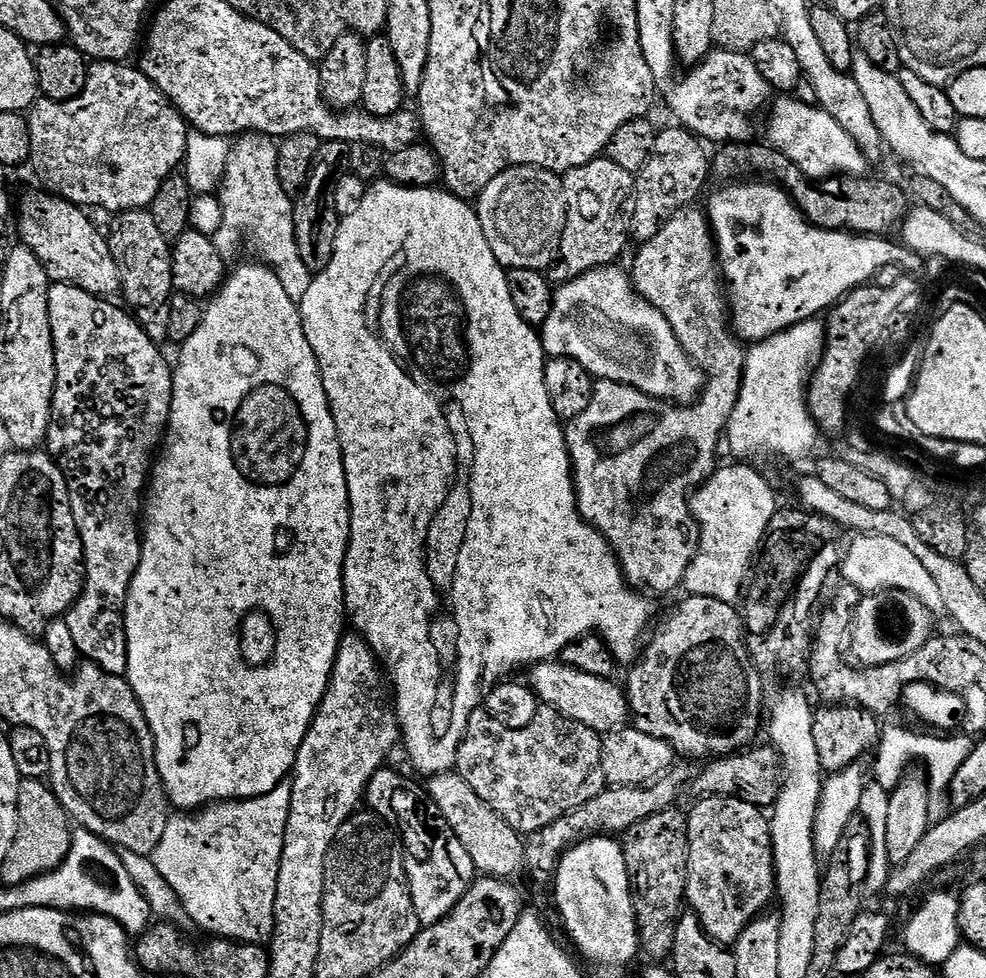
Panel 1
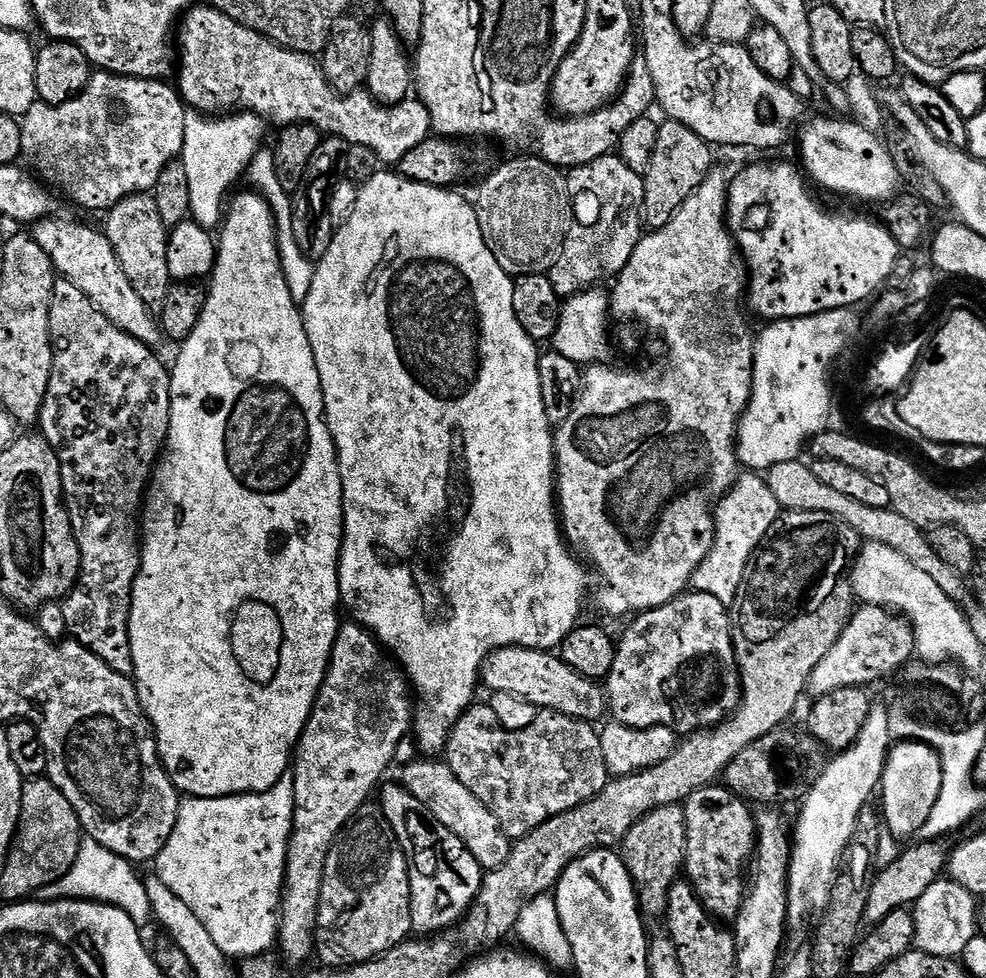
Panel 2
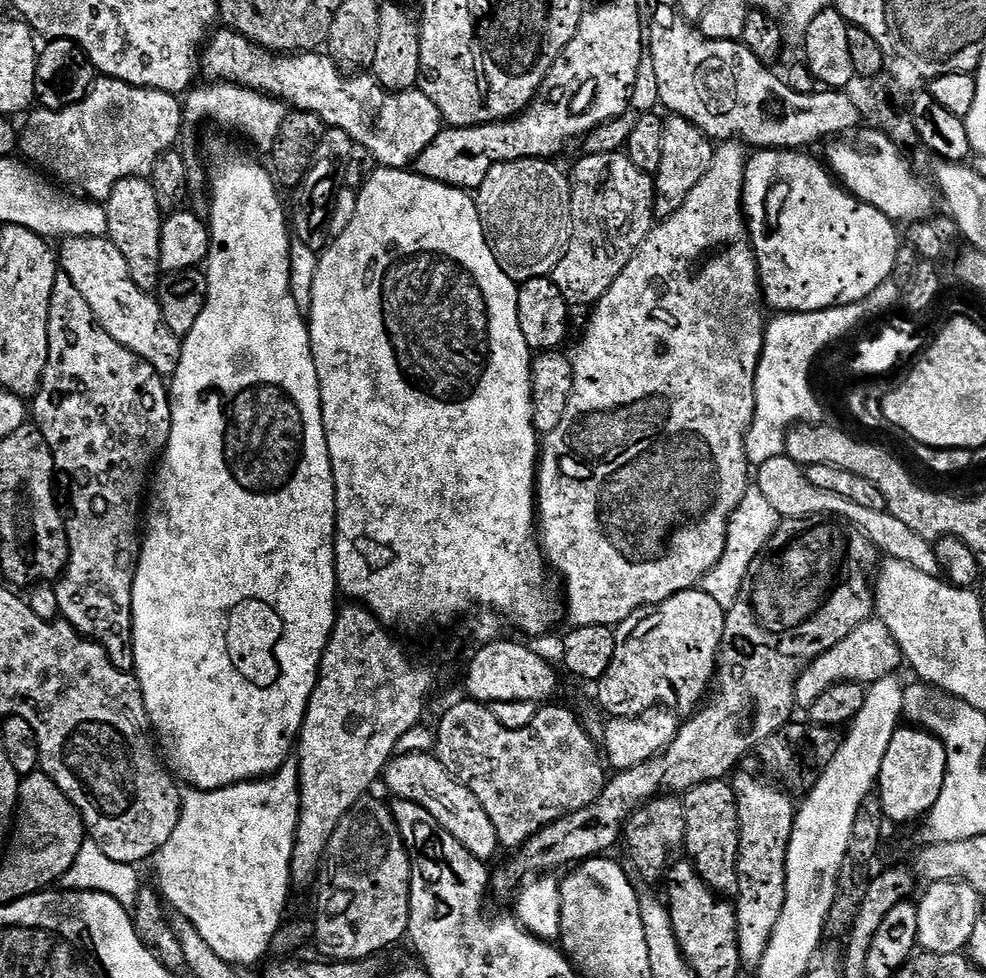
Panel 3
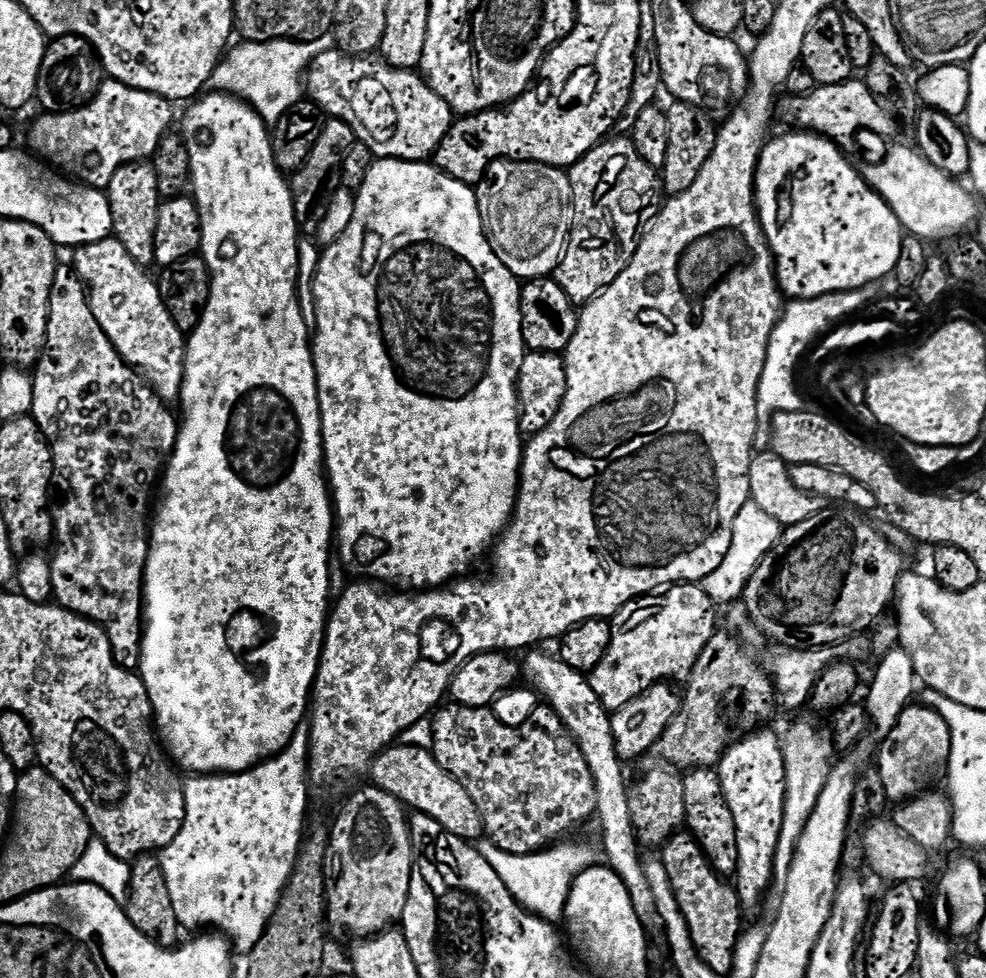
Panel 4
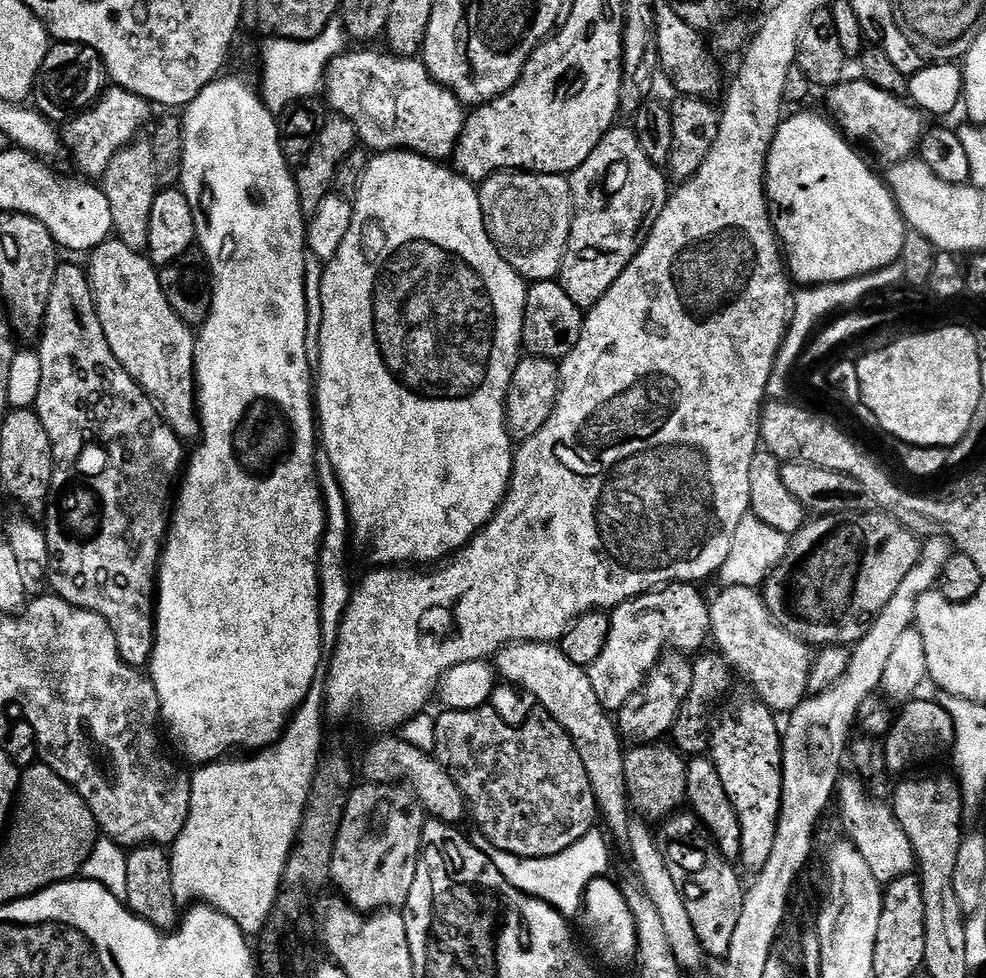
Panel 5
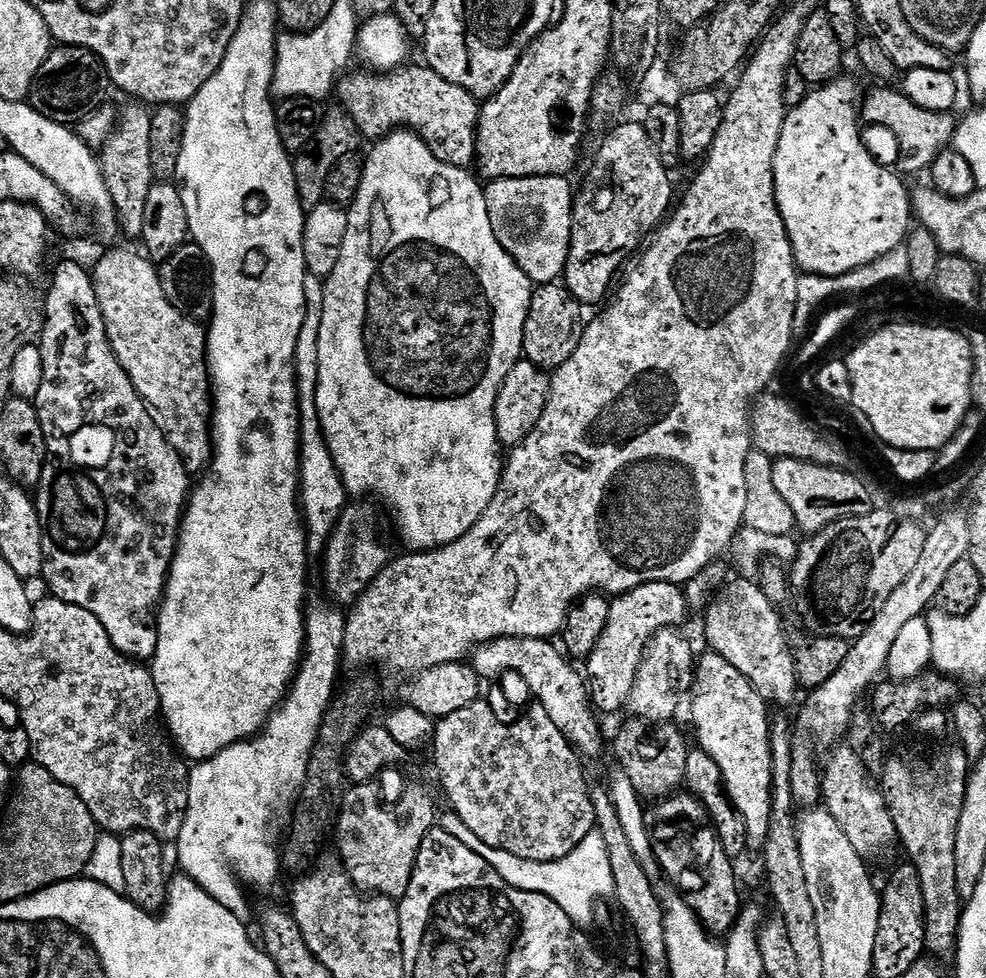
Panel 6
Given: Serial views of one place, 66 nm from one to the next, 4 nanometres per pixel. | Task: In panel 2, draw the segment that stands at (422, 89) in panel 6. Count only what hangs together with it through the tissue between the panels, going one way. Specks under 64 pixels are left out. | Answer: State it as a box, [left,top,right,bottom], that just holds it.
[178,6,432,166]

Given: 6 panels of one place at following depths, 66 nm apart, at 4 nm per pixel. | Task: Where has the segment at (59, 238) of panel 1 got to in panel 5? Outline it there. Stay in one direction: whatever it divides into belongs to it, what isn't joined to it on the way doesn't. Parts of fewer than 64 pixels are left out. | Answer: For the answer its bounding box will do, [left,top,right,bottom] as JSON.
[86,238,200,441]

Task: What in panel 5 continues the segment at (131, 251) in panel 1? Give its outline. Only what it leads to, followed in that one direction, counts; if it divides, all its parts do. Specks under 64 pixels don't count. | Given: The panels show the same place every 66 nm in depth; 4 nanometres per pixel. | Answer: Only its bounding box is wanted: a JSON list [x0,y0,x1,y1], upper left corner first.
[102,138,158,253]

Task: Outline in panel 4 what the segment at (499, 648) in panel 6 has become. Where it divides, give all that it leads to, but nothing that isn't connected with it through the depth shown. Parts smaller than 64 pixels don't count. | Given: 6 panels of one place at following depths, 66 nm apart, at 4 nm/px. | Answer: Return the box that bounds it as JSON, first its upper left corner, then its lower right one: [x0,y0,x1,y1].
[522,650,660,926]

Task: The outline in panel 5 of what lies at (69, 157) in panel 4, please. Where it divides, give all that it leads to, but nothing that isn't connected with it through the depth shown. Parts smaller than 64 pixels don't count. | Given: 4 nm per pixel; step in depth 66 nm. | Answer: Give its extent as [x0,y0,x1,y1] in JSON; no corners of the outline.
[62,86,154,178]

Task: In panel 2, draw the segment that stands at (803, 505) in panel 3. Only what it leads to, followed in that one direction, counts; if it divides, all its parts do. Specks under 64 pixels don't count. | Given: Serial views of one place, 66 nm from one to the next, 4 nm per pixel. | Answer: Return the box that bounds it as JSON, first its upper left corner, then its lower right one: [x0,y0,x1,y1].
[766,460,970,602]

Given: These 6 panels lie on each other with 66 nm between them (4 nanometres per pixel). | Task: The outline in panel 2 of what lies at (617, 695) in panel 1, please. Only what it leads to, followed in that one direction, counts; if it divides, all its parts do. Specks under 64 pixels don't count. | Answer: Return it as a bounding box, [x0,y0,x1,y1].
[480,648,609,721]

